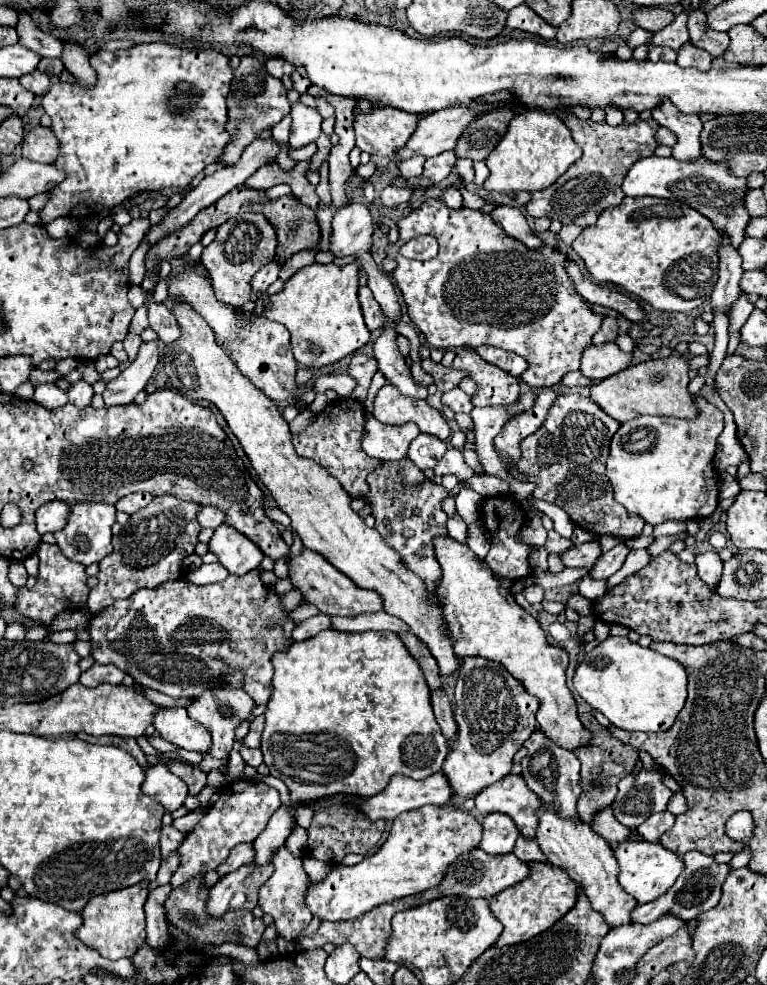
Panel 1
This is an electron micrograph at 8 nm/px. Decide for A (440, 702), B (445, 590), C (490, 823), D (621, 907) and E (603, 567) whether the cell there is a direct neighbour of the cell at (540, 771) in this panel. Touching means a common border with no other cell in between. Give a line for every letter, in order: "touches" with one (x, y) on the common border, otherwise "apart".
A: apart
B: touches (553, 740)
C: apart
D: touches (559, 814)
E: apart

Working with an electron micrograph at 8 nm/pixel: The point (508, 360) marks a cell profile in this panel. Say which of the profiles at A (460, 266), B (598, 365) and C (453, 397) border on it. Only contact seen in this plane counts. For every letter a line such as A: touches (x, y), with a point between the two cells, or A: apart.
A: touches (508, 351)
B: apart
C: apart

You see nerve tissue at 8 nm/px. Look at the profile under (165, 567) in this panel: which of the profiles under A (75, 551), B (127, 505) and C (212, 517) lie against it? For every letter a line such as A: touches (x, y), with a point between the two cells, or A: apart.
A: touches (108, 553)
B: touches (142, 508)
C: touches (196, 517)

